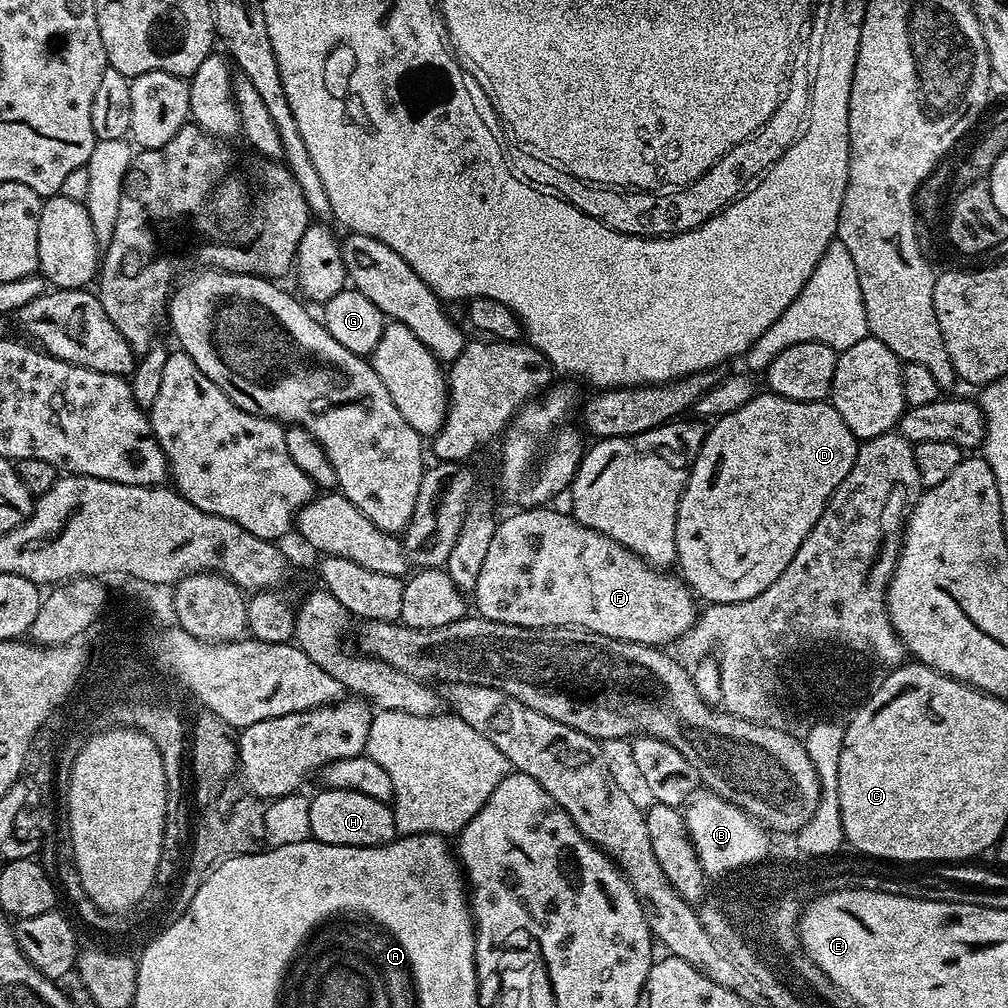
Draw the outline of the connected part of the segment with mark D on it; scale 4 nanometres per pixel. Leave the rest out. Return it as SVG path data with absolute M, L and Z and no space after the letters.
M771 390L761 391L746 405L719 417L712 425L689 471L688 484L678 506L676 561L679 575L701 601L737 604L762 594L790 566L794 554L798 554L798 546L806 542L810 530L822 518L828 499L846 474L850 474L858 441L832 403L788 400Z

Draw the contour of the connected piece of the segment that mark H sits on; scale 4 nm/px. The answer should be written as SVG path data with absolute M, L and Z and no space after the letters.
M320 790L313 800L307 801L306 822L312 831L311 839L334 846L381 848L383 844L392 843L398 836L395 811L388 804L378 802L378 798L370 798L354 790Z

